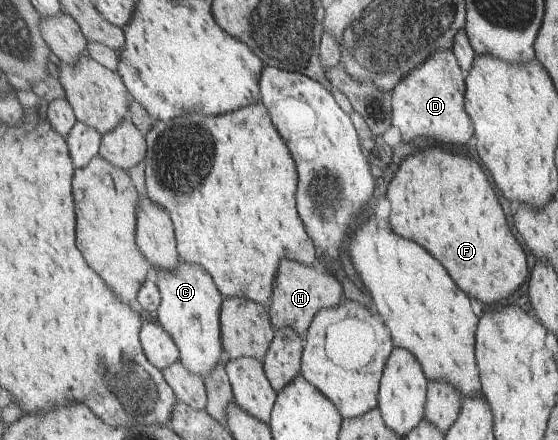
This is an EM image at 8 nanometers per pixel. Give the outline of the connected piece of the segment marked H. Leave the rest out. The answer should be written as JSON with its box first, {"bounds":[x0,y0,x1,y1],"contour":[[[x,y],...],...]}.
{"bounds":[269,260,343,338],"contour":[[[295,260],[282,263],[278,271],[277,287],[274,289],[273,303],[269,307],[270,317],[275,329],[292,327],[306,338],[311,324],[319,311],[337,306],[343,295],[343,285],[330,270],[318,264],[304,264]]]}

